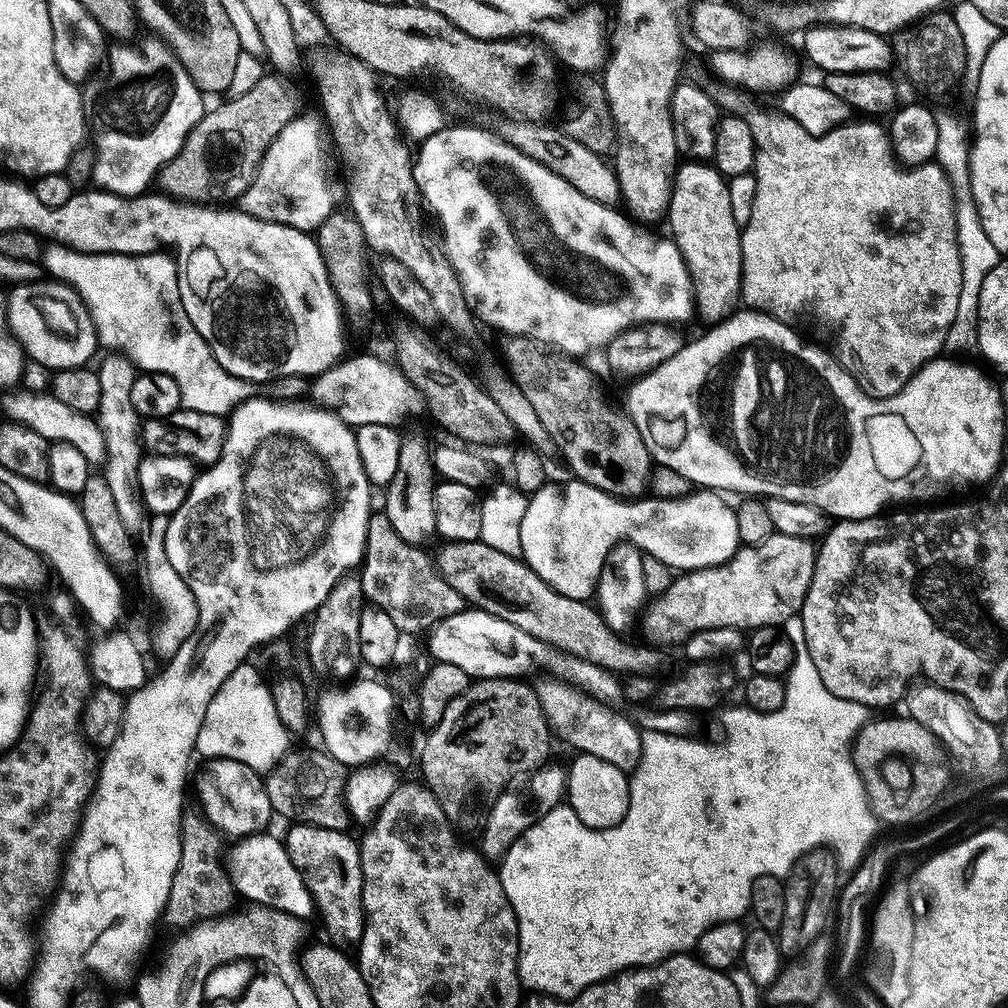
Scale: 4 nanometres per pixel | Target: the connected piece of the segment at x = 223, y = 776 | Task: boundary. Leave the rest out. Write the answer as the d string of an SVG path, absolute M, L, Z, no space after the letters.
M208 760L205 768L200 773L195 773L194 788L196 784L196 796L200 799L199 811L205 820L217 833L225 837L243 838L254 836L265 831L264 828L271 820L274 820L274 813L270 806L270 798L266 787L266 780L259 772L255 772L250 766L246 766L237 760Z

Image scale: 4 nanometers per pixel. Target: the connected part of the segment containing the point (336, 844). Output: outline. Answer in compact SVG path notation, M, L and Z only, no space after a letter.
M293 823L286 835L290 862L299 870L300 877L312 895L315 911L324 919L324 928L333 945L359 945L364 933L364 903L362 886L364 875L360 865L360 845L348 837L347 831L326 830L313 824Z

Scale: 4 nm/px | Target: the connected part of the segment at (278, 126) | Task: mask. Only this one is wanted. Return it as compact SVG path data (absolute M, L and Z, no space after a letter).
M265 74L261 80L246 94L241 94L234 98L225 99L225 104L220 104L216 109L205 111L200 121L192 127L186 142L166 162L158 173L159 191L165 196L171 196L174 200L181 202L203 202L205 205L212 206L216 200L239 201L240 196L250 186L270 142L278 138L278 134L284 127L293 120L298 114L296 100L292 97L292 92L287 88L285 81L276 74Z

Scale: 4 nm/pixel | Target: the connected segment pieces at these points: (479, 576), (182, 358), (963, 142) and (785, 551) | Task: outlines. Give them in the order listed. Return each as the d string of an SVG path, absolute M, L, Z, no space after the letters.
M481 539L447 541L442 546L434 558L437 571L471 607L480 608L518 626L555 651L562 650L604 670L620 672L622 676L655 677L669 666L670 658L665 649L647 643L628 644L605 623L591 603L562 596L523 559L495 550Z
M48 242L44 244L42 268L53 281L69 284L80 296L80 301L88 307L92 324L96 328L96 338L113 353L126 356L140 372L170 374L178 382L180 403L190 411L201 411L227 417L240 404L257 395L257 385L249 380L234 378L214 358L208 343L194 330L194 322L186 318L186 306L182 306L180 289L181 277L176 270L176 261L171 255L163 256L163 251L146 252L143 256L123 256L113 252L75 252L64 244Z
M937 115L938 124L938 146L934 163L946 174L946 182L950 182L950 190L954 194L954 218L956 219L956 237L958 238L958 254L962 258L962 294L958 294L958 310L954 314L954 322L950 322L950 330L946 330L946 342L944 352L948 354L960 354L956 352L968 352L977 347L976 327L978 326L978 300L982 289L983 279L990 270L1002 259L1002 254L990 242L990 234L982 230L982 222L978 214L978 206L974 202L974 190L970 182L970 128L963 124L956 116Z
M774 531L771 536L765 538L760 544L755 546L740 546L736 553L732 556L731 560L726 561L722 565L716 565L713 568L694 569L692 571L685 571L683 574L677 575L673 579L672 584L666 591L657 595L652 605L647 605L646 611L648 613L644 616L644 632L649 636L649 641L655 642L660 646L669 646L668 644L679 645L684 642L688 637L693 636L698 630L710 630L714 626L732 627L741 630L755 630L758 628L766 628L769 626L783 625L783 620L788 620L797 615L802 605L804 605L804 599L806 598L806 590L810 586L810 578L814 574L814 566L816 565L816 548L814 547L812 540L803 540L802 538L794 538L793 536L787 536L781 532Z

